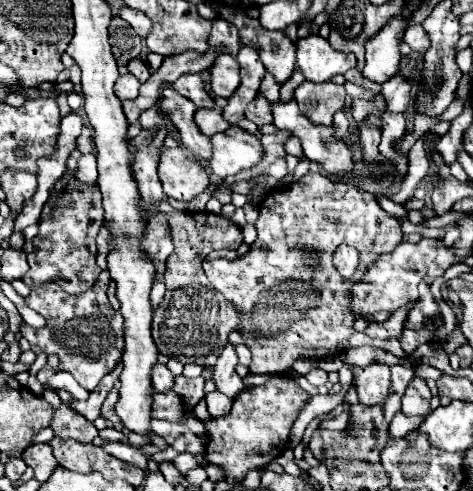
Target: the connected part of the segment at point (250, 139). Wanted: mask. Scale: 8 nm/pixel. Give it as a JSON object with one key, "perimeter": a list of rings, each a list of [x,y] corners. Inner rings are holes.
{"perimeter":[[[230,126],[226,132],[214,134],[212,146],[214,154],[210,160],[210,170],[218,178],[230,178],[242,170],[254,168],[264,156],[260,138],[238,126]]]}

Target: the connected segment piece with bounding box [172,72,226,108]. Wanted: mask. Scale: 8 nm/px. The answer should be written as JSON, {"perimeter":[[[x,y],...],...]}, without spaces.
{"perimeter":[[[210,72],[200,74],[184,74],[176,82],[172,82],[172,88],[192,100],[198,108],[214,108],[214,106],[226,106],[226,100],[216,96],[210,88]]]}

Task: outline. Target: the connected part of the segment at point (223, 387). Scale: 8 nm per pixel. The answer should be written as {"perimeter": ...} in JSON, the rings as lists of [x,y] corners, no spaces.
{"perimeter":[[[226,346],[222,356],[218,358],[218,362],[214,366],[214,374],[212,374],[216,390],[226,394],[228,398],[236,398],[238,392],[244,390],[242,378],[234,372],[236,364],[238,364],[238,356],[234,352],[234,346]]]}

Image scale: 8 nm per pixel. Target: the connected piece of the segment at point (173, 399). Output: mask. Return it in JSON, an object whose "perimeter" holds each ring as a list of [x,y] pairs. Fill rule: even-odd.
{"perimeter":[[[152,388],[152,416],[160,420],[180,422],[184,416],[184,402],[172,390],[156,392]]]}

